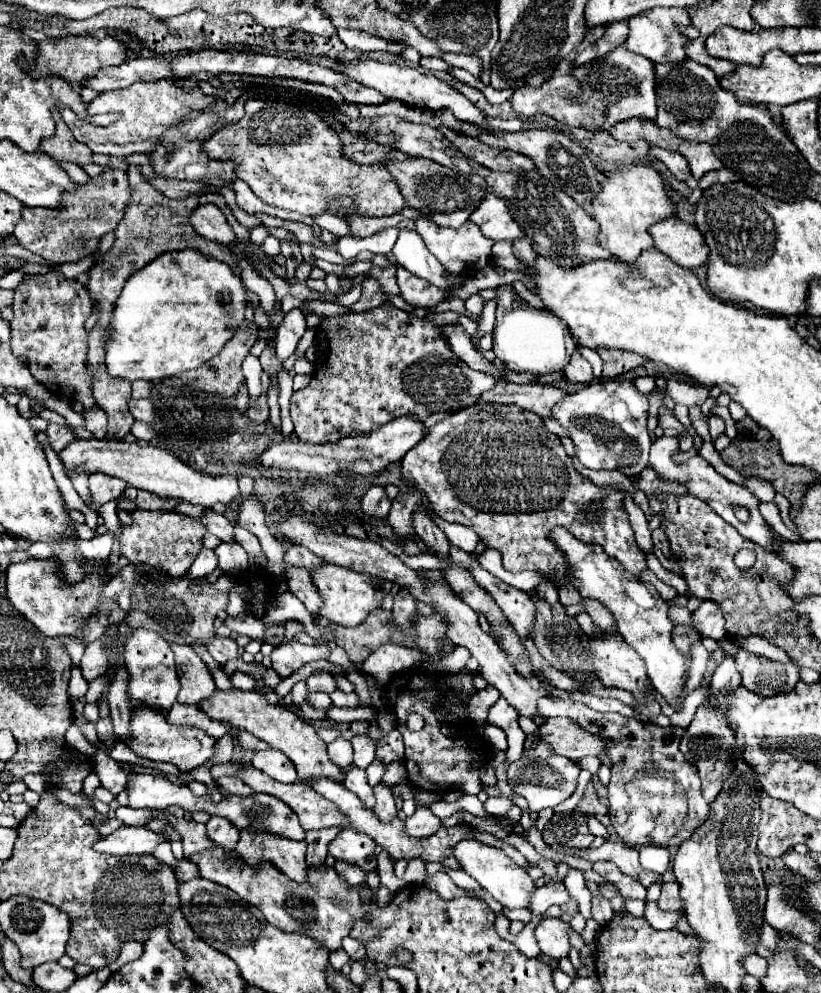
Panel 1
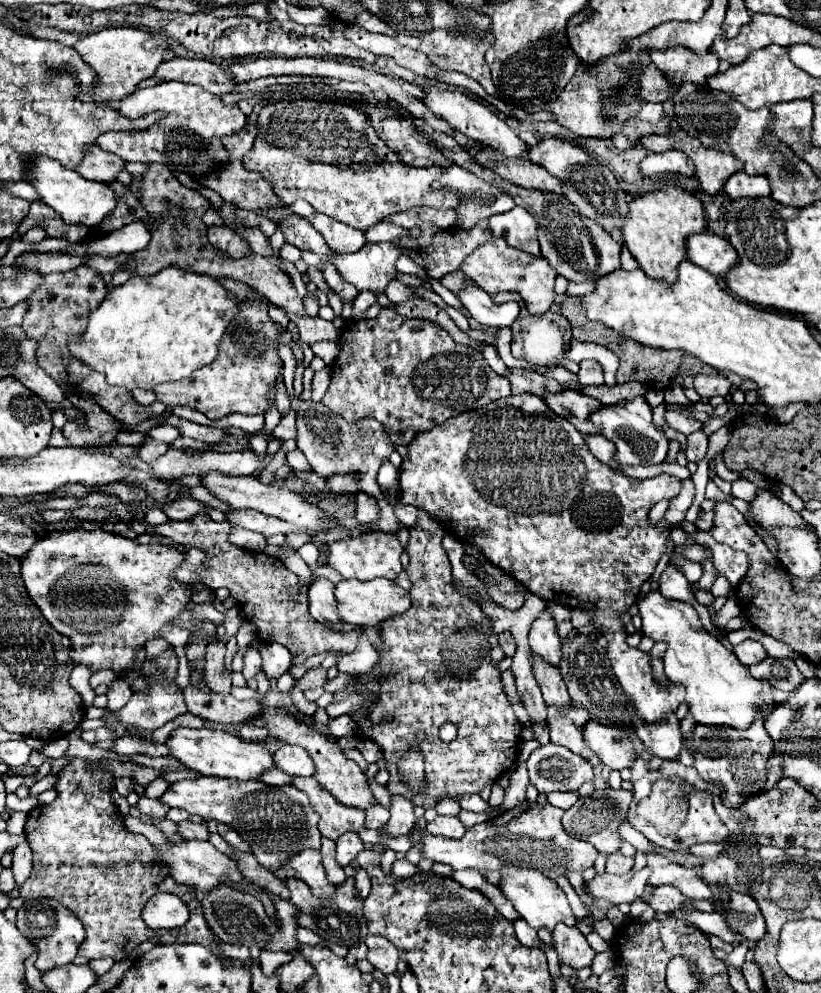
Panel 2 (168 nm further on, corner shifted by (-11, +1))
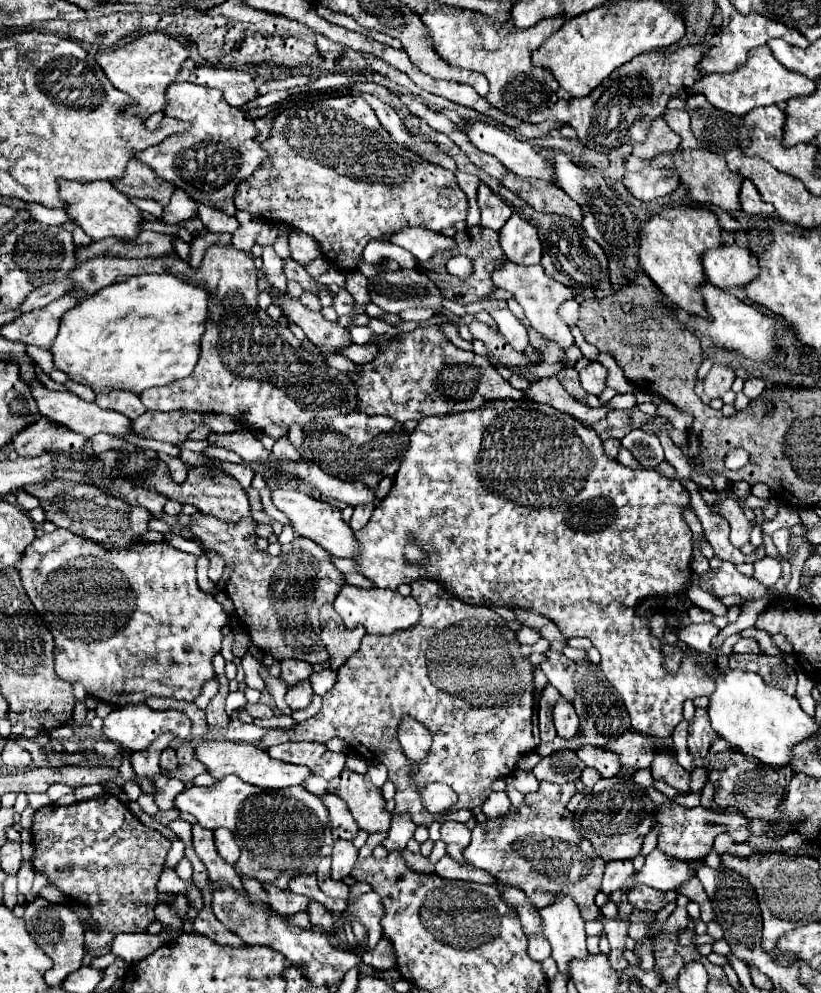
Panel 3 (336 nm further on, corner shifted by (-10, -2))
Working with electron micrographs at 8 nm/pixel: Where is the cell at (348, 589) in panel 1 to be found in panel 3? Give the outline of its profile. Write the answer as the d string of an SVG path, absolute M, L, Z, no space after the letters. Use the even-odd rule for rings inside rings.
M344 585L334 601L334 609L346 621L346 627L364 625L366 633L374 635L392 635L396 631L406 631L420 621L420 605L412 597L402 597L392 589L358 589L354 585Z

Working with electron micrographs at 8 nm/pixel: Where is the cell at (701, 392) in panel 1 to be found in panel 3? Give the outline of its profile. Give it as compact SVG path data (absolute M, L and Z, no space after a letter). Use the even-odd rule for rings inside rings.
M714 363L712 369L708 371L706 379L704 379L704 391L708 393L710 399L722 397L734 383L734 369L730 365L722 365L722 363Z

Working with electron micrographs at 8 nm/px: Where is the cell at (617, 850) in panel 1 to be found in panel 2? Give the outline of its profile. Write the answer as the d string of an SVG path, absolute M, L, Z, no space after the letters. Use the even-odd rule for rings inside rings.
M647 852L645 858L647 858L647 868L651 868L649 884L653 884L653 886L671 884L689 898L705 898L705 900L711 898L709 886L701 880L701 876L695 872L695 868L687 868L687 866L679 864L673 854Z

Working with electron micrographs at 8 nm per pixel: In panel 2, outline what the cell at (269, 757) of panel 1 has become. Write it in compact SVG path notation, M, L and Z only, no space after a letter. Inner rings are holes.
M281 746L273 754L273 762L277 762L277 768L289 776L311 776L313 774L313 760L301 746Z

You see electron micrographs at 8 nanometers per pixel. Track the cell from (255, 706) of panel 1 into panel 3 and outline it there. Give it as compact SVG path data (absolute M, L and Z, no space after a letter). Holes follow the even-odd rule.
M344 769L336 779L330 781L330 793L340 797L350 813L354 815L356 823L366 833L388 833L392 815L386 811L386 801L372 785L366 775L352 773Z

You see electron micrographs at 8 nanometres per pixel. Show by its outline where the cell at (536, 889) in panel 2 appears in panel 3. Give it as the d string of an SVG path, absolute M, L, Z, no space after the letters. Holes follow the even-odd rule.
M558 895L552 905L540 909L540 917L544 919L542 933L552 945L552 957L558 963L558 971L570 977L572 959L588 957L580 909L566 895Z

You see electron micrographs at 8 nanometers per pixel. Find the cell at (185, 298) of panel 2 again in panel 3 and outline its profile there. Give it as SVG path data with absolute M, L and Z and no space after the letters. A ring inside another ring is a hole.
M172 273L128 277L126 281L102 287L92 297L84 297L82 303L62 315L58 335L50 347L54 369L64 371L74 383L88 385L94 393L126 389L140 395L148 387L166 385L192 373L200 355L200 335L204 333L204 325L200 323L204 323L206 313L206 291L184 283Z

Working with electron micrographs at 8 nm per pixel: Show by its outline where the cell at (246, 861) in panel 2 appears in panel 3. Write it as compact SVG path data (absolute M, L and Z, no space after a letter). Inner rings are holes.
M270 889L270 893L274 893L270 897L270 905L274 911L278 911L280 915L296 915L300 911L308 909L308 899L304 899L302 895L296 895L292 891L280 891L280 889Z

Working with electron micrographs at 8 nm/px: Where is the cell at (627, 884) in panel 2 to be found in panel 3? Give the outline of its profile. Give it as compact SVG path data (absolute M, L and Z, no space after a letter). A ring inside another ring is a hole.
M654 849L648 853L648 859L642 867L642 871L636 875L636 883L640 885L650 885L658 891L678 891L688 879L692 879L696 871L684 863L668 857L666 853Z

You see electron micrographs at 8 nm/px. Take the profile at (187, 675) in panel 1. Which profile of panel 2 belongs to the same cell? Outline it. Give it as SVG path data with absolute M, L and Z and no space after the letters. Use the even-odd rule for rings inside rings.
M199 682L199 686L193 686L191 684L191 694L185 694L185 702L187 702L187 708L191 714L197 714L197 716L203 716L205 720L213 722L213 724L241 724L245 718L257 714L261 710L261 704L257 700L235 700L233 696L213 696L203 682Z

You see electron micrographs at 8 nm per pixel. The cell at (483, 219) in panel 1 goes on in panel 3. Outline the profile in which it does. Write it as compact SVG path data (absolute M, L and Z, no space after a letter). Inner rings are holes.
M514 213L500 231L500 245L508 261L522 265L536 265L542 257L542 245L534 225Z

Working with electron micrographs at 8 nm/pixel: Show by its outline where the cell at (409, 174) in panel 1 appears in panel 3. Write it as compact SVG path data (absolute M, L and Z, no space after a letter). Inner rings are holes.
M480 183L478 187L478 205L482 211L482 227L494 229L494 231L500 231L504 223L510 219L510 215L514 213L514 209L506 205L498 195L494 195L490 187L484 183Z

